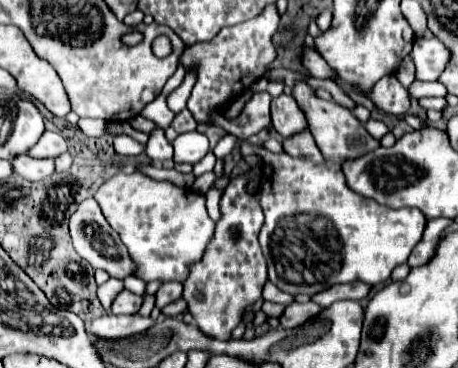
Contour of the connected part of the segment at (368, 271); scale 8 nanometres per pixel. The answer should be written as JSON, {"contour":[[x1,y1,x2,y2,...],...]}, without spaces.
{"contour":[[241,143,243,157,255,154,263,161,263,175,259,185,259,201,265,213,265,223,259,233,259,243,269,267,269,279,281,291,291,295,297,293,319,293,335,283,363,281,367,285,385,283,397,265,407,263,413,247,423,237,427,219,419,209,389,209,373,199,353,193,345,185,345,177,339,163,325,161,315,165,309,159,295,159,287,153,269,153,261,144]]}

